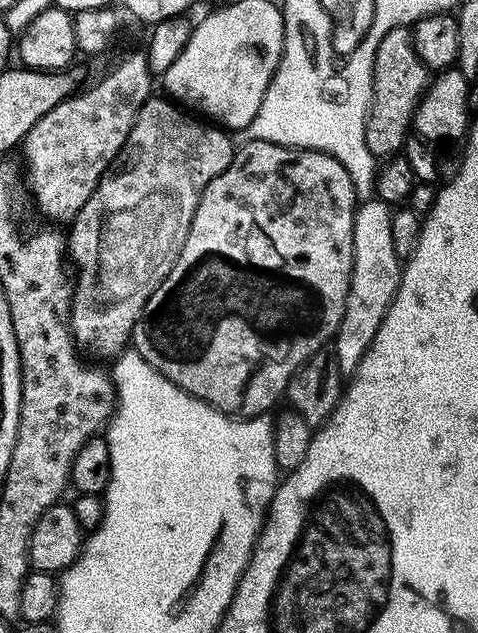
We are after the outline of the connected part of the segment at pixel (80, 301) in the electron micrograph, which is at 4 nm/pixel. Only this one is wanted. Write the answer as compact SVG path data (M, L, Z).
M152 96L148 98L146 104L139 109L137 112L137 120L133 124L133 128L127 137L125 153L118 163L118 166L120 165L119 170L117 166L117 168L112 169L99 179L97 188L93 188L93 196L89 196L89 200L85 200L83 207L75 213L73 221L70 223L70 226L72 225L71 234L69 230L65 238L65 248L69 253L70 261L72 258L72 260L75 261L76 268L79 269L79 275L76 273L73 278L73 289L71 291L71 302L69 305L69 325L71 333L74 334L75 341L80 347L86 348L86 346L88 346L93 353L100 354L101 357L108 358L108 360L114 359L116 356L122 354L124 350L128 349L129 343L131 342L131 333L137 324L137 320L141 316L141 312L145 308L145 304L149 300L149 296L153 296L153 292L157 292L161 280L165 280L165 276L169 276L173 264L177 264L177 256L181 256L181 248L185 248L185 236L189 236L189 228L193 224L193 216L197 212L197 204L201 200L205 188L217 175L221 172L225 172L225 168L231 162L233 153L233 145L231 146L232 135L230 133L224 132L218 125L208 124L206 121L192 116L186 109L176 105L174 101L168 100L166 97L163 98Z

